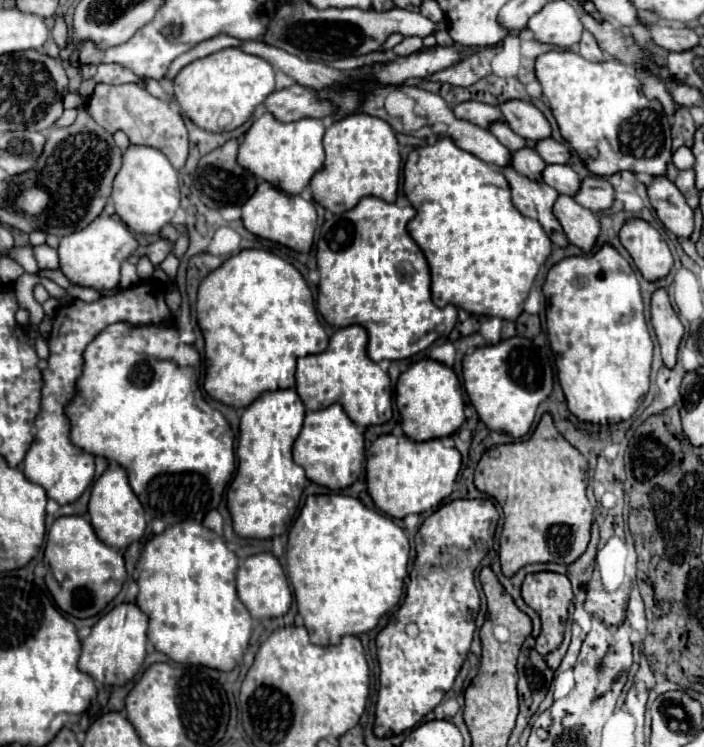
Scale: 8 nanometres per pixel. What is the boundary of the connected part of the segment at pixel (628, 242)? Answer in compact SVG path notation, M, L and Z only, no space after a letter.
M628 221L620 229L620 241L646 281L658 281L670 273L674 265L672 253L662 235L646 221Z

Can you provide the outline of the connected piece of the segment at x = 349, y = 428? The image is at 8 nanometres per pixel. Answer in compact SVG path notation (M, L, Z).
M340 403L324 407L320 411L308 411L304 427L294 443L294 461L304 467L306 477L328 489L350 487L364 465L364 435L356 423L344 413Z

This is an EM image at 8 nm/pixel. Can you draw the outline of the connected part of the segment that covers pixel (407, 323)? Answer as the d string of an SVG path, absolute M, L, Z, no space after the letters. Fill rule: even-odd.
M364 197L344 215L326 219L318 239L318 311L334 327L362 325L368 335L368 355L372 361L406 359L438 339L436 327L444 323L444 309L438 309L430 297L430 269L424 253L408 235L406 225L416 215L414 207L398 207L378 197Z

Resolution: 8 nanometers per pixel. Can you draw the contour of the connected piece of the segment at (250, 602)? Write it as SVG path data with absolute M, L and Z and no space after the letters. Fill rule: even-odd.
M258 553L250 555L238 569L236 575L236 589L240 601L248 607L252 619L266 619L266 617L282 617L292 605L292 591L288 579L284 575L282 565L272 553Z

